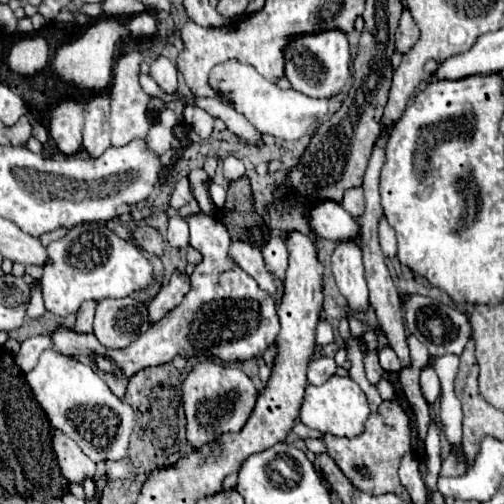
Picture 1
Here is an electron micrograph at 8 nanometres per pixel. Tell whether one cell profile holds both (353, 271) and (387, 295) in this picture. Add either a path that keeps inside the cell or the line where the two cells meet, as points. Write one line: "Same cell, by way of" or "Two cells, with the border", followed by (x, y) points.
Two cells, with the border (361, 239), (364, 276), (368, 285), (370, 305)

